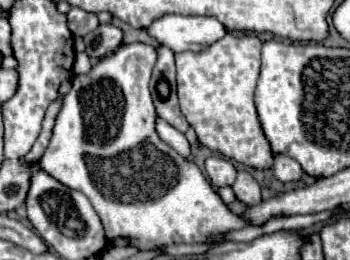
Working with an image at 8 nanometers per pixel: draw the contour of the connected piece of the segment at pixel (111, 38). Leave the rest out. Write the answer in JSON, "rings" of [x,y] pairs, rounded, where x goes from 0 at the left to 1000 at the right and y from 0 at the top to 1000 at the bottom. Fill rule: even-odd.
{"rings":[[[314,88],[303,96],[280,96],[274,119],[240,135],[240,204],[251,219],[269,227],[291,227],[309,219],[314,204],[326,204],[337,188],[337,173],[349,165],[349,119]]]}

